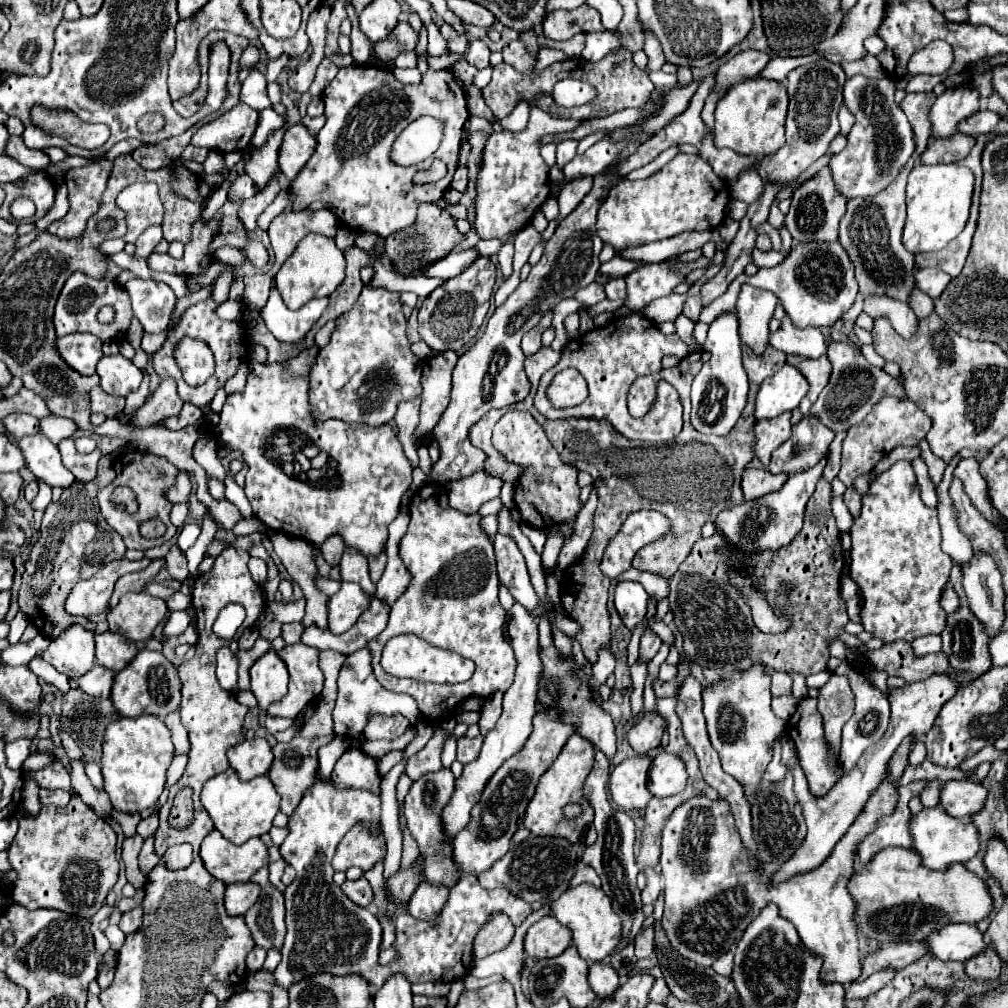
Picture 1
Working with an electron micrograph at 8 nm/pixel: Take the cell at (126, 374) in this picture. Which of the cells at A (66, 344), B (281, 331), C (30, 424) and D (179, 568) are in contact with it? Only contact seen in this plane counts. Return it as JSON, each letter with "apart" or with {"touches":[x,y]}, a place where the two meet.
{"A":{"touches":[96,363]},"B":"apart","C":"apart","D":"apart"}

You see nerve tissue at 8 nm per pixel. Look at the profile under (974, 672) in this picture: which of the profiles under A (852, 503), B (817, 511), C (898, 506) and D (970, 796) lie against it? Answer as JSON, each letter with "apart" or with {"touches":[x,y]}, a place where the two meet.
{"A":"apart","B":{"touches":[947,658]},"C":{"touches":[945,624]},"D":"apart"}

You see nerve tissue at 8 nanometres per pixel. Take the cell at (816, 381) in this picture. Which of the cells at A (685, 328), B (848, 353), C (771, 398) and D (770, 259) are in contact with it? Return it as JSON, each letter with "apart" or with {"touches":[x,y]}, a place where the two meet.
{"A":"apart","B":{"touches":[828,378]},"C":{"touches":[802,375]},"D":"apart"}

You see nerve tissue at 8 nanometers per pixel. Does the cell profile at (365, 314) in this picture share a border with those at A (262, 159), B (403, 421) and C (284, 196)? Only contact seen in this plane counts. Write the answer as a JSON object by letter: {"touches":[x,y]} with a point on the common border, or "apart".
{"A":"apart","B":{"touches":[402,402]},"C":"apart"}

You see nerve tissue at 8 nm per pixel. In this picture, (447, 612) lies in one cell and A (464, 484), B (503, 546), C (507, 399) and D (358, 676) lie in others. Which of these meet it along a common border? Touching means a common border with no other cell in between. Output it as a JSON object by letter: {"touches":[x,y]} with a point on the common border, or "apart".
{"A":{"touches":[453,507]},"B":{"touches":[495,563]},"C":{"touches":[436,482]},"D":{"touches":[389,689]}}

